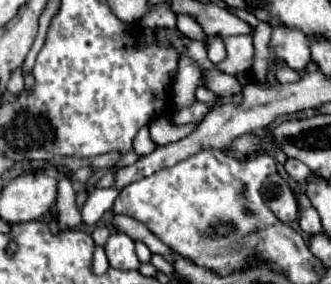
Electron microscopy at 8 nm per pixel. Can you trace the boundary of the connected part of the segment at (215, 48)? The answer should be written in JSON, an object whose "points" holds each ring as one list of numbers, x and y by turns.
{"points":[[216,36,216,38,212,38,212,40,210,40,208,58,210,58,214,64,218,64,218,62,222,62,222,60,226,58,226,48,224,48,224,42,222,42,222,38,220,38,220,36]]}

